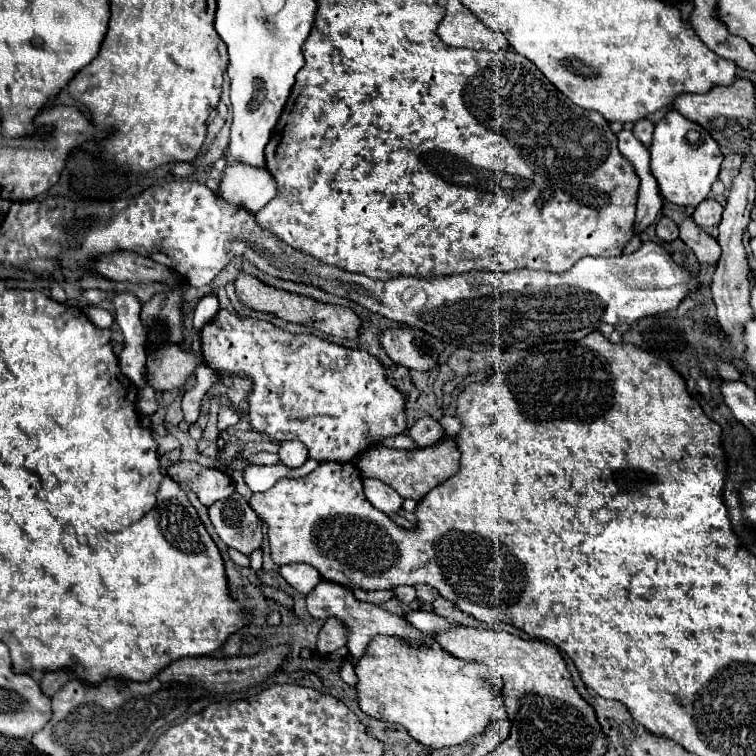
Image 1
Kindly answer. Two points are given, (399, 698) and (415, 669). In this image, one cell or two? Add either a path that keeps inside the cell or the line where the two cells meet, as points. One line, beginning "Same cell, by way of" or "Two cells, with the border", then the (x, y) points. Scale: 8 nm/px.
Same cell, by way of (399, 686), (405, 681)

